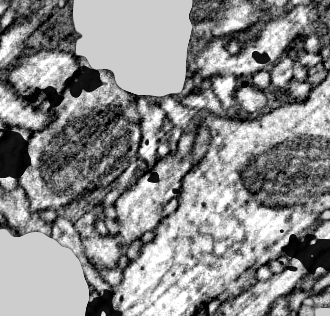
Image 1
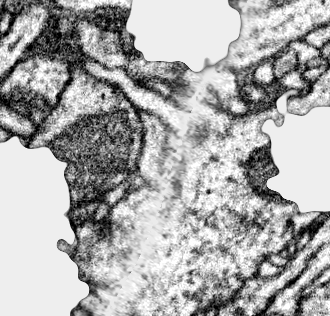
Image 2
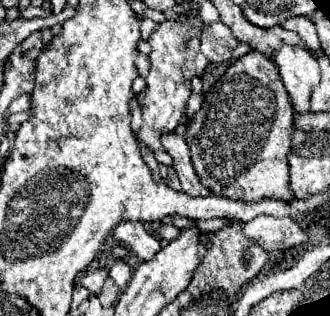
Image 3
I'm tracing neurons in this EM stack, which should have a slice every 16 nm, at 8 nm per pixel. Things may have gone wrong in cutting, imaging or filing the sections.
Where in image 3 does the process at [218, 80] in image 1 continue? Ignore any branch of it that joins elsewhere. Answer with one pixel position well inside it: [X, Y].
[130, 234]

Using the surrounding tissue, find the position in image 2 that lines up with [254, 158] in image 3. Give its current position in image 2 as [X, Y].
[85, 121]

